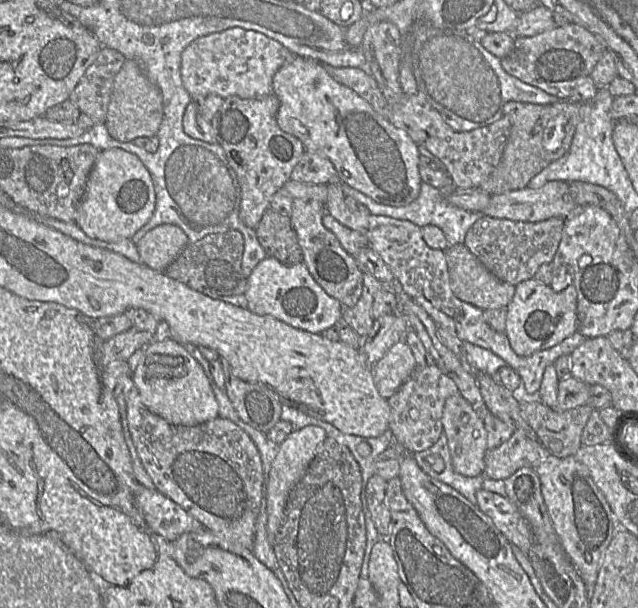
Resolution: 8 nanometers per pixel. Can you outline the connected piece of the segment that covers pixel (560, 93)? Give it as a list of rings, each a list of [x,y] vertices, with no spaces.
[[[562,24],[534,36],[515,39],[511,52],[501,59],[505,72],[560,100],[569,100],[579,82],[590,76],[606,47],[590,31],[575,24]]]

